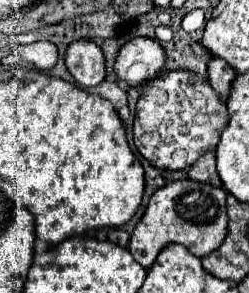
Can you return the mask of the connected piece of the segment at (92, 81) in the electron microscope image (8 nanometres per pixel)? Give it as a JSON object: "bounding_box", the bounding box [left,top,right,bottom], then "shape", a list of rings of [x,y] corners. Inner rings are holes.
{"bounding_box":[66,39,106,87],"shape":[[[78,39],[68,45],[66,69],[82,87],[94,87],[106,77],[106,59],[94,41]]]}

